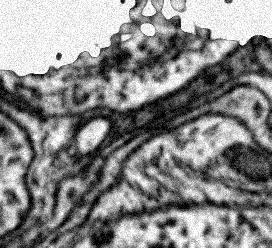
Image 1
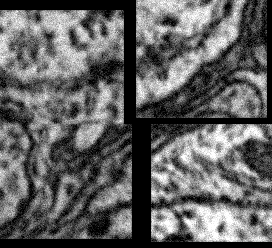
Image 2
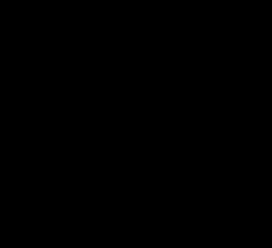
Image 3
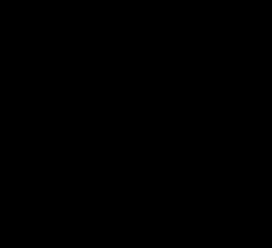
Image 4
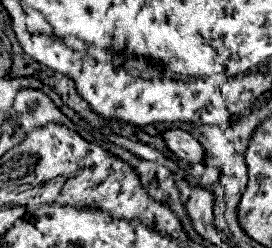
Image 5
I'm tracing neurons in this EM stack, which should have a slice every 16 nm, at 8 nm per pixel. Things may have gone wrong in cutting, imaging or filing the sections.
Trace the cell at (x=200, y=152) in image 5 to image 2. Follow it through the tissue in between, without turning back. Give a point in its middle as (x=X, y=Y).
(x=87, y=135)

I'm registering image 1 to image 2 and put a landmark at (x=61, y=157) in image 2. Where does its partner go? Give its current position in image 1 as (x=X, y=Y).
(x=63, y=164)

